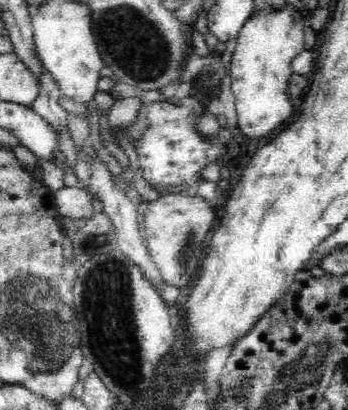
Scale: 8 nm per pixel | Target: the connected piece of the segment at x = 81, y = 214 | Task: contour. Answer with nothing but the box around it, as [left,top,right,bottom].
[53,186,95,220]

